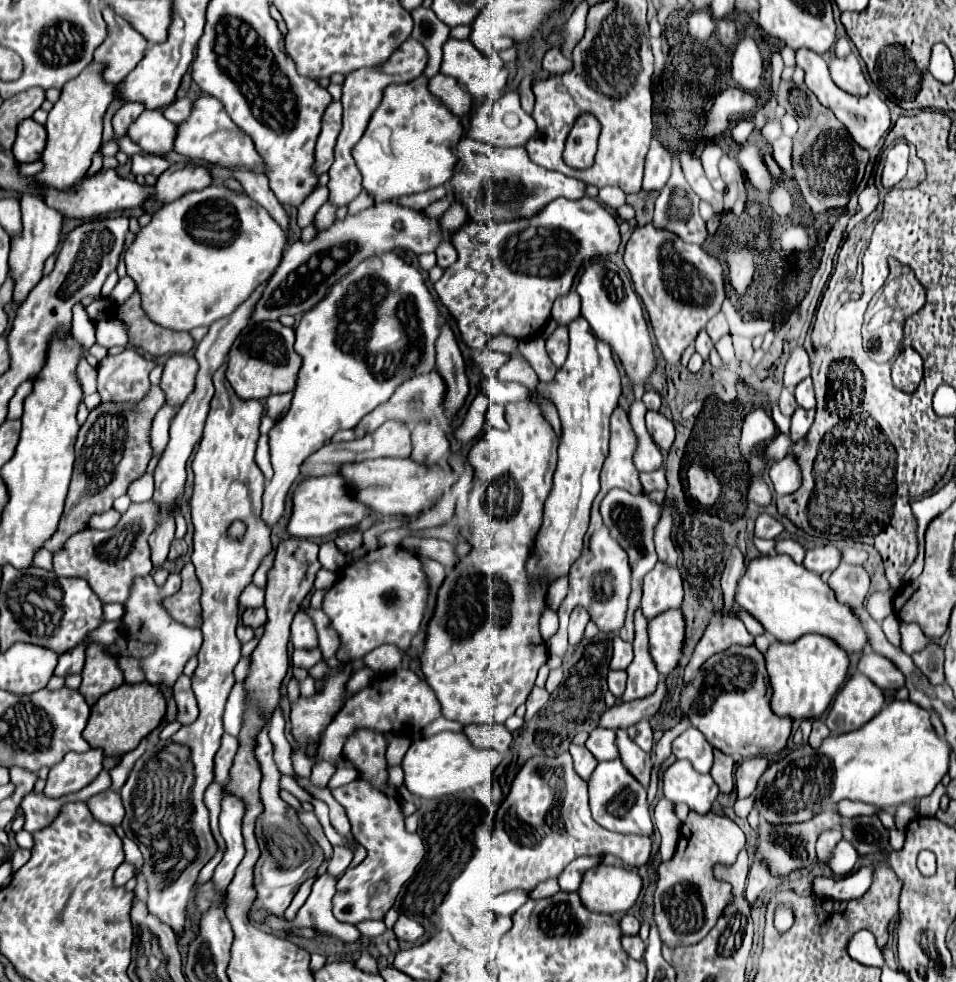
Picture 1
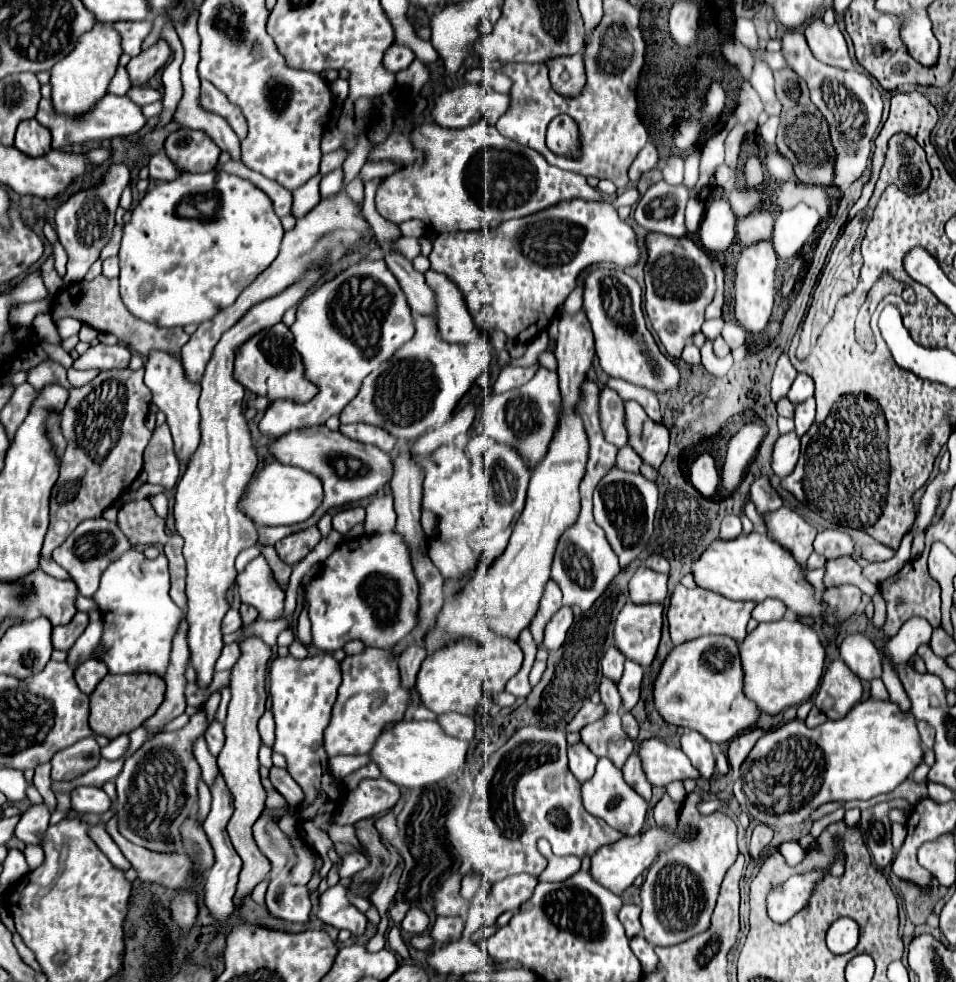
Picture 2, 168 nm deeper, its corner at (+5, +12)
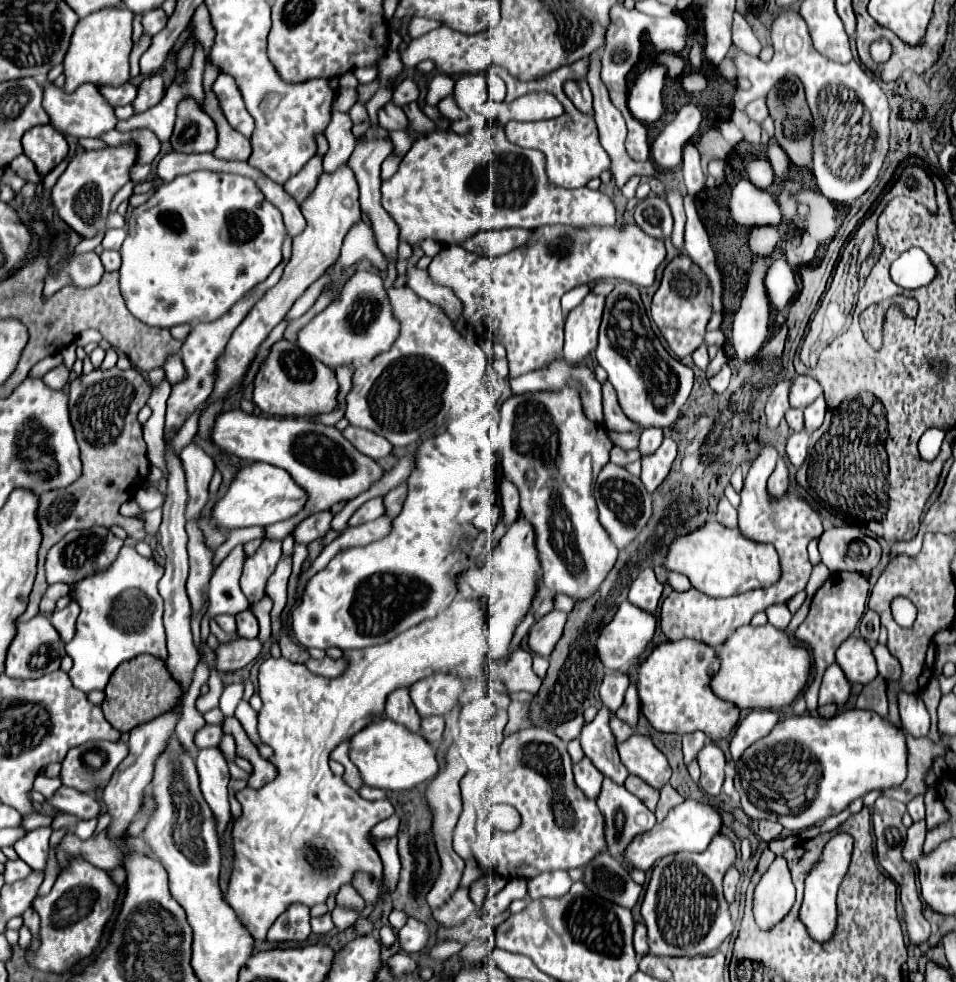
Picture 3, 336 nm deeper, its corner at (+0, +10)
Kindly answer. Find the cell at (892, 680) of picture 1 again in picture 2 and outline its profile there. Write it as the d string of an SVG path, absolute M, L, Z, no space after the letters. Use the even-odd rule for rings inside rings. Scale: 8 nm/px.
M849 634L839 646L841 660L861 680L873 680L881 676L881 656L873 642L863 634Z

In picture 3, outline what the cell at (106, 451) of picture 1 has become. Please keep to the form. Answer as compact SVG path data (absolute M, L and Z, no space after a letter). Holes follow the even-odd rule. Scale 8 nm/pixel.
M118 366L110 370L94 370L88 376L78 376L70 384L70 420L80 446L82 476L66 488L56 488L40 496L38 520L44 540L38 552L38 578L30 594L28 608L18 618L18 622L26 622L38 614L40 598L50 586L44 574L48 550L72 530L82 530L90 526L110 528L112 524L118 524L118 508L128 502L144 484L150 462L146 458L146 442L142 438L142 424L138 422L138 412L142 406L148 404L150 394L150 382L134 368L126 372Z

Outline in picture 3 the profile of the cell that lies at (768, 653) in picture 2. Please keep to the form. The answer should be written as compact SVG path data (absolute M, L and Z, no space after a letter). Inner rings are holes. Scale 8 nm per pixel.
M772 624L760 628L738 628L718 654L722 658L722 666L712 678L712 690L742 710L782 710L790 706L806 688L812 672L810 650L796 642L792 634L778 630Z

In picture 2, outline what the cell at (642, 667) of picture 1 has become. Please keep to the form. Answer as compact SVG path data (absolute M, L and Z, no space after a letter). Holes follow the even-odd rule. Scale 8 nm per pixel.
M631 660L625 662L625 672L619 682L619 694L621 694L621 710L629 712L637 702L639 702L639 692L641 692L641 680L643 680L643 668Z

